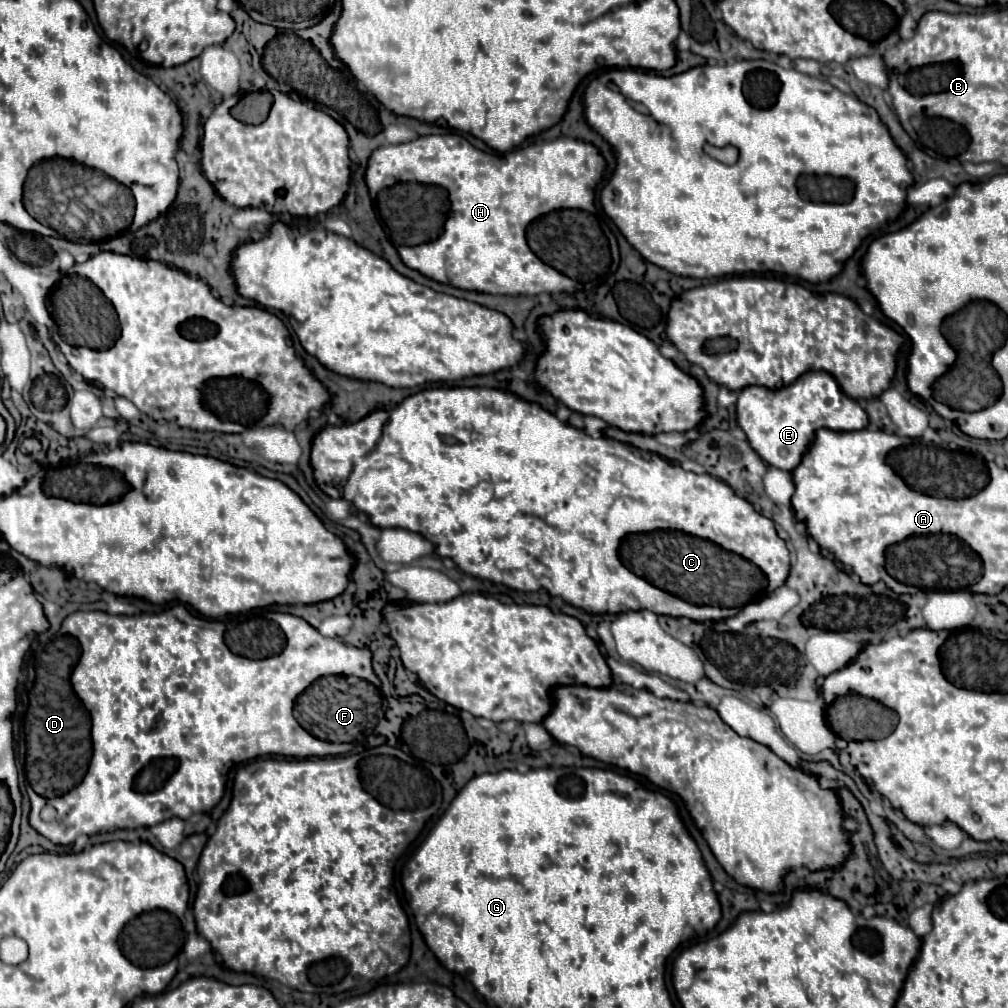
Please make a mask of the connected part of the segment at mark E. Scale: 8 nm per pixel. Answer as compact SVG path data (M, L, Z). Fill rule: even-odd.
M807 371L783 389L741 389L737 399L737 423L761 459L765 459L771 467L793 471L815 441L817 429L827 427L833 431L855 431L865 429L869 419L861 405L839 389L835 377L825 371Z

